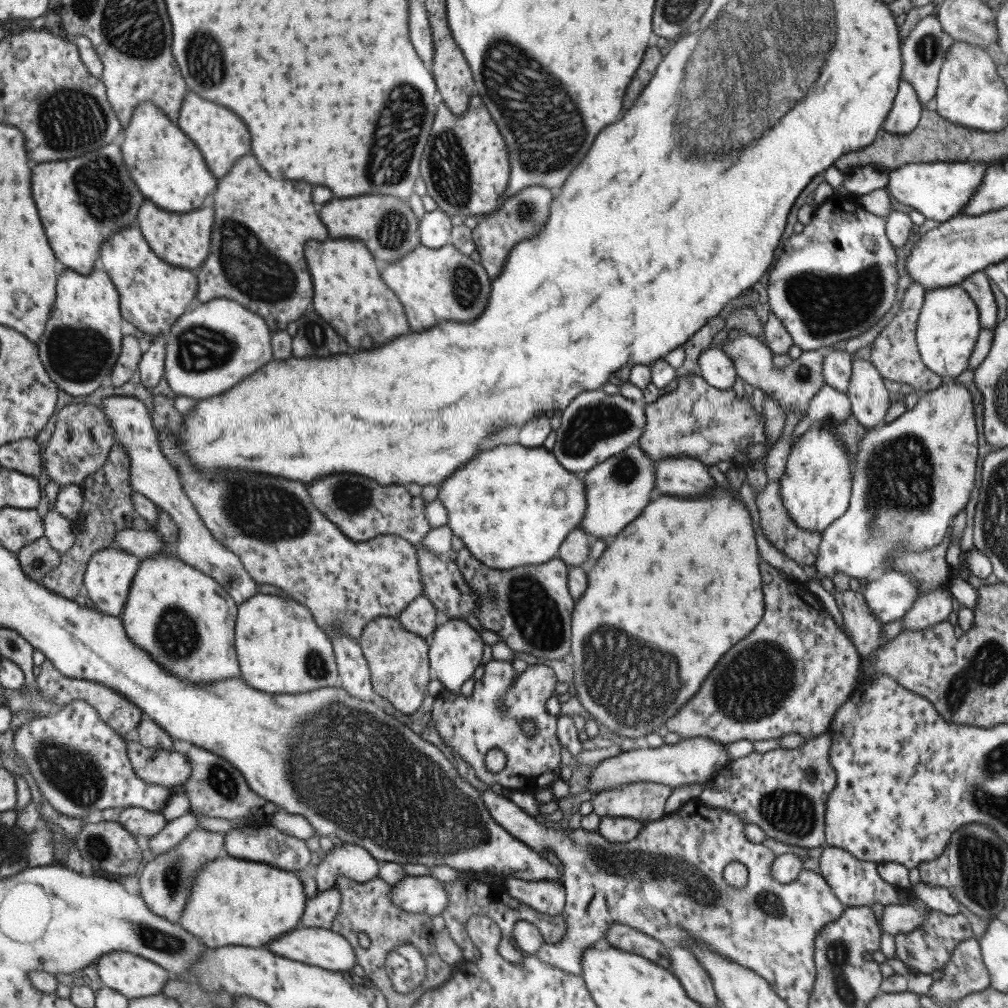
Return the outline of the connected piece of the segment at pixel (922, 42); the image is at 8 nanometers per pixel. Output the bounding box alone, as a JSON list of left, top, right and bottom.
[900,13,946,106]

